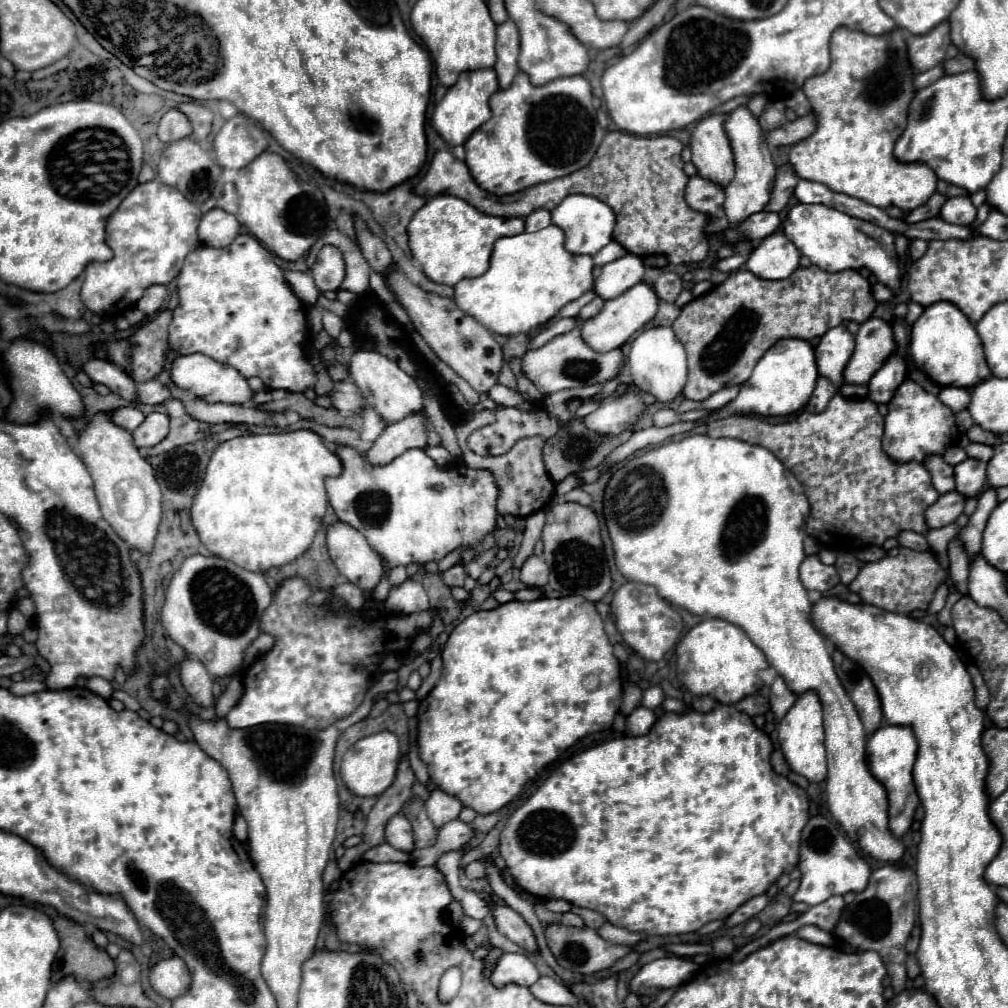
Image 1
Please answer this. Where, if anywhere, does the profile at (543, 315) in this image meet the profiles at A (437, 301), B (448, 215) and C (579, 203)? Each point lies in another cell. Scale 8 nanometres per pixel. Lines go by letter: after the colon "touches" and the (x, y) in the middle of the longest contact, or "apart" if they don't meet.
A: touches (472, 317)
B: touches (489, 258)
C: touches (564, 242)

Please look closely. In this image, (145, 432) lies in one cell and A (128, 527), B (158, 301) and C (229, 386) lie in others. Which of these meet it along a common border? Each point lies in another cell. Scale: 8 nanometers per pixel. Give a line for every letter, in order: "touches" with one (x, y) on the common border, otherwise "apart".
A: touches (134, 442)
B: apart
C: apart

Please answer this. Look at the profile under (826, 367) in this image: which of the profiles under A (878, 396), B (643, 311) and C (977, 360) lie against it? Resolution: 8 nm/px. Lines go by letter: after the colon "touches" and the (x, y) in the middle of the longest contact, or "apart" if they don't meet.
A: apart
B: apart
C: apart

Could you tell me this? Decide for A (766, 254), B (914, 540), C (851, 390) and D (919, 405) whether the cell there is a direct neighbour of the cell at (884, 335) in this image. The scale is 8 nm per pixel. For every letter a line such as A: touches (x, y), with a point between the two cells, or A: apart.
A: apart
B: apart
C: touches (855, 383)
D: apart

